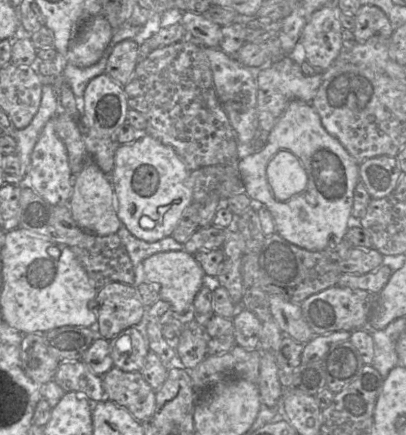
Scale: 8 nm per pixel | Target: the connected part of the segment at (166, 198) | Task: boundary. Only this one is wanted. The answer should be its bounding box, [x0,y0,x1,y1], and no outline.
[110,131,192,242]

